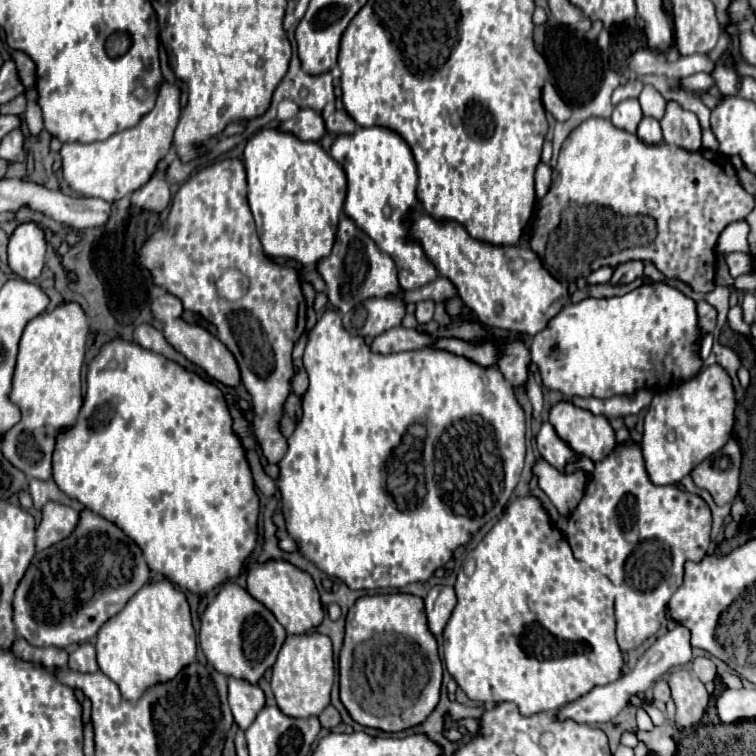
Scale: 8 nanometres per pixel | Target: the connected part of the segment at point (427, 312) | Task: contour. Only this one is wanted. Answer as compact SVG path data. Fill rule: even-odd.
M423 301L423 303L417 303L417 322L419 323L429 323L433 319L433 309L435 309L435 303L431 301Z

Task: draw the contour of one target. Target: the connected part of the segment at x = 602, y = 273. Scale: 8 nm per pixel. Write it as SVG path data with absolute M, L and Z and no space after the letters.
M601 267L601 269L593 271L587 281L589 281L589 283L607 283L607 281L611 279L613 271L615 271L615 267Z

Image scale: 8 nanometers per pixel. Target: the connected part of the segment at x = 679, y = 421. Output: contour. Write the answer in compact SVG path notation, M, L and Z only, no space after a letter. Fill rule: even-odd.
M711 365L691 381L655 393L645 415L645 433L641 441L651 481L655 485L679 483L707 455L719 451L731 439L735 405L735 387L721 365Z

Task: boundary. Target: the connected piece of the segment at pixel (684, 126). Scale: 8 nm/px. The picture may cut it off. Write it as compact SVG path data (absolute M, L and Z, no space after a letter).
M667 103L667 113L661 121L663 137L667 145L675 145L687 151L701 149L701 125L695 113L681 109L677 103Z

